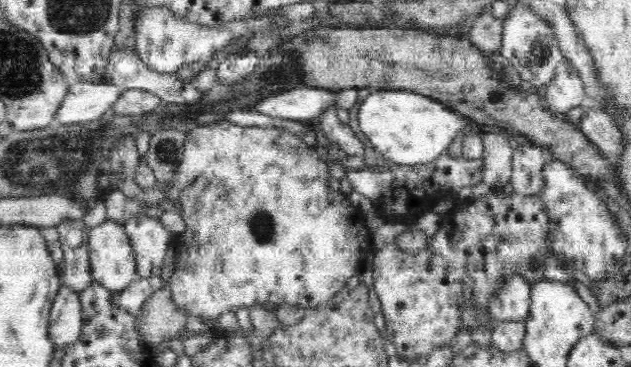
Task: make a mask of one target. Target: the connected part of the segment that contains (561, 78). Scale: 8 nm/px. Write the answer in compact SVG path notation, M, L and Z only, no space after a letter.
M565 59L540 92L542 106L552 114L564 114L580 106L584 88L579 71Z

